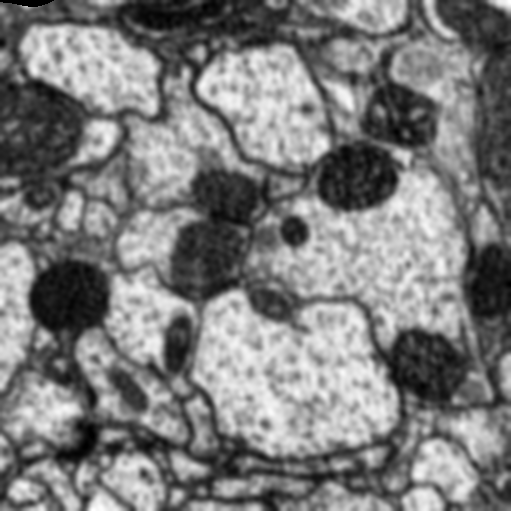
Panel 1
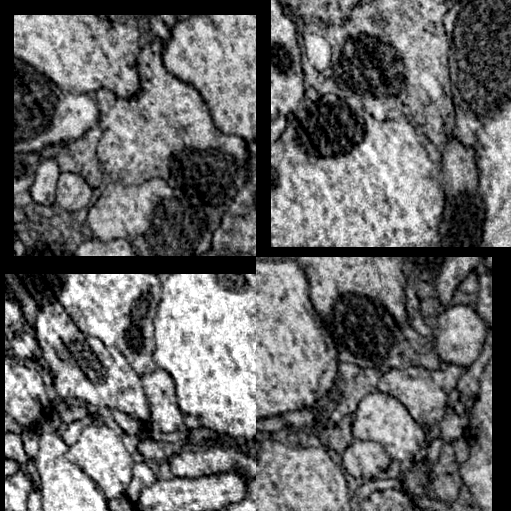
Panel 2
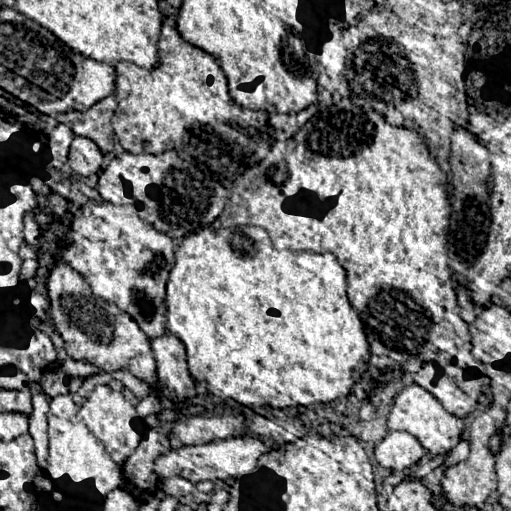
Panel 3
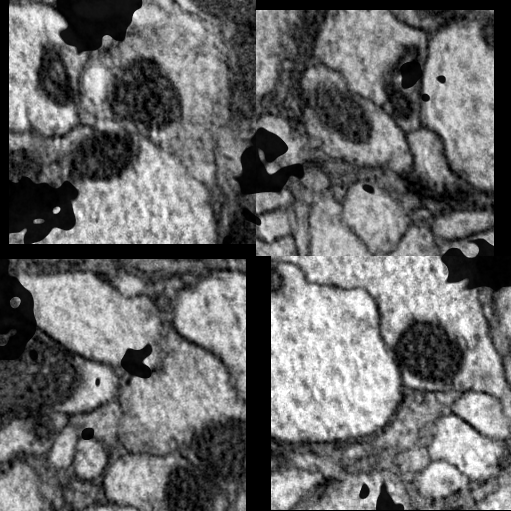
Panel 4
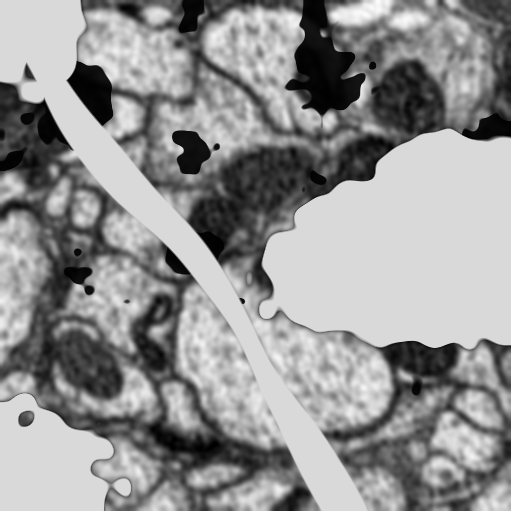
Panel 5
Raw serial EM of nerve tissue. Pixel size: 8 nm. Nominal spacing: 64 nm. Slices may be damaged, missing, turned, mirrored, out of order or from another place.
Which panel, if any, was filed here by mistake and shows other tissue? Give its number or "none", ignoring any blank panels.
none

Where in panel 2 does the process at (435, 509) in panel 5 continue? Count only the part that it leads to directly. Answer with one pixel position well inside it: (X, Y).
(396, 509)

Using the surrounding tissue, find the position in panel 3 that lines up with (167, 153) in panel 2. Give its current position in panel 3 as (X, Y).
(178, 123)

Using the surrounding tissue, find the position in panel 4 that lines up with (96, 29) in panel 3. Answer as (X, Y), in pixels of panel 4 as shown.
(94, 332)

